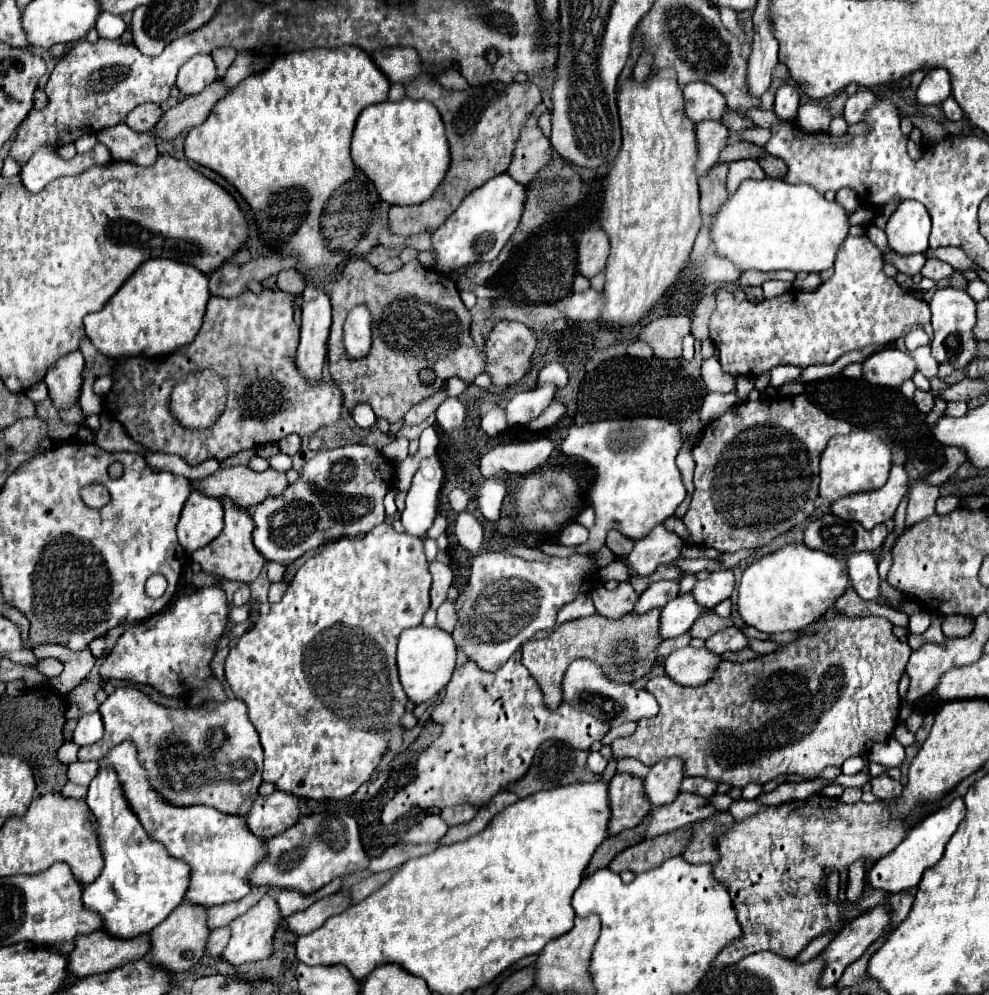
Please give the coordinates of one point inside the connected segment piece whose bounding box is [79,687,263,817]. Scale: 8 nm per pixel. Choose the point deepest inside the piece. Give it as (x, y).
(173, 747)

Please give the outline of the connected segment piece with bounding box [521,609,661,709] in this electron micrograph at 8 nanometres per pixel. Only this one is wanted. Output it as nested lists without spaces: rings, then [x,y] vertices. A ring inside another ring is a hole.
[[[653,609],[645,615],[623,615],[621,619],[607,619],[601,615],[589,615],[575,621],[567,621],[553,629],[543,639],[529,639],[523,647],[523,665],[535,677],[539,687],[543,689],[545,703],[549,709],[555,709],[561,701],[561,681],[571,661],[579,657],[595,659],[605,673],[619,683],[631,683],[655,667],[655,647],[661,641],[659,631],[659,609]]]

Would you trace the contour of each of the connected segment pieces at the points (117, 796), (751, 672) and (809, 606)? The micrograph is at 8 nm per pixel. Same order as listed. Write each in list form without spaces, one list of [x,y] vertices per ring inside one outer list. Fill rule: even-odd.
[[[101,769],[95,779],[89,785],[87,793],[87,805],[97,821],[97,839],[99,839],[99,849],[105,861],[105,867],[101,875],[83,889],[83,905],[85,909],[97,913],[103,921],[103,931],[117,937],[117,939],[133,939],[143,933],[149,933],[155,925],[167,919],[167,915],[183,901],[183,895],[189,885],[189,865],[173,859],[163,845],[151,841],[145,833],[145,829],[139,825],[139,819],[135,813],[129,809],[121,783],[117,781],[117,775],[113,769]]]
[[[833,613],[831,617],[821,617],[815,623],[815,631],[803,631],[801,637],[797,637],[791,643],[781,645],[775,653],[769,655],[761,655],[757,659],[751,661],[743,661],[743,663],[733,663],[733,661],[721,661],[713,679],[709,679],[707,683],[699,685],[699,687],[683,687],[677,685],[675,681],[671,681],[667,675],[657,675],[651,677],[645,685],[645,689],[657,699],[659,703],[659,715],[651,717],[651,719],[639,719],[637,721],[637,731],[629,737],[621,737],[615,739],[611,743],[611,751],[613,751],[613,759],[625,759],[625,757],[633,757],[637,761],[641,761],[643,765],[655,765],[661,759],[667,757],[679,757],[685,765],[685,777],[703,777],[703,779],[711,779],[715,783],[727,783],[729,787],[745,787],[749,783],[769,783],[781,775],[803,775],[805,779],[813,781],[821,775],[821,771],[829,765],[833,767],[841,767],[845,759],[849,757],[859,757],[859,755],[867,755],[867,751],[873,747],[875,741],[887,741],[889,735],[893,733],[893,729],[897,727],[897,715],[901,709],[901,697],[899,697],[899,681],[901,675],[905,673],[905,665],[909,661],[909,645],[901,643],[895,635],[893,635],[893,625],[889,619],[885,617],[847,617],[843,613]]]
[[[803,543],[787,545],[757,559],[743,571],[737,585],[737,611],[747,625],[763,633],[797,633],[833,609],[847,587],[849,577],[843,559],[823,551],[811,551]]]

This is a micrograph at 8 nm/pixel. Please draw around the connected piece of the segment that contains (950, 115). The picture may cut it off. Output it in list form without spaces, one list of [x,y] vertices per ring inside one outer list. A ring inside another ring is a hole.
[[[947,97],[947,99],[943,101],[943,115],[945,115],[945,119],[949,119],[949,121],[959,121],[959,119],[963,117],[963,111],[961,111],[961,107],[955,103],[953,97]]]

